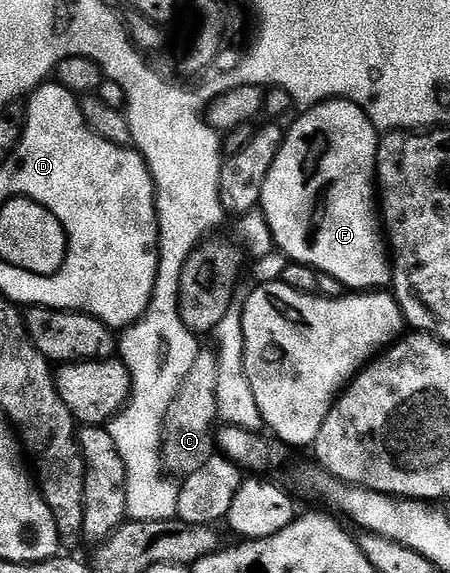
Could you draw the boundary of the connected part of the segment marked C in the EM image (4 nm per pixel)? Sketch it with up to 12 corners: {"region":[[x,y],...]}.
{"region":[[199,350],[162,429],[162,466],[216,454],[218,356]]}

